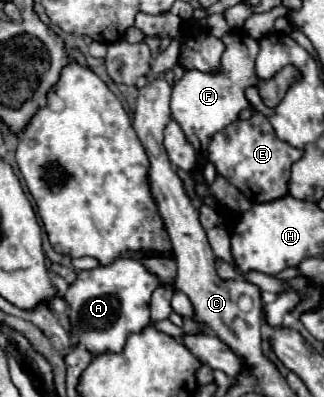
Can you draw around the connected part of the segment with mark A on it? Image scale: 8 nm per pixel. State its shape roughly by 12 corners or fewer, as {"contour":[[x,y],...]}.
{"contour":[[135,258],[79,272],[71,332],[121,352],[149,326],[157,274]]}

